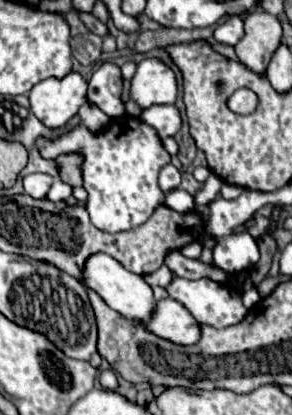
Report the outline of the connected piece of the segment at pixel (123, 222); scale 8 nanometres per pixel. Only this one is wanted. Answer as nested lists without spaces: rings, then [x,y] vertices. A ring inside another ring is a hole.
[[[114,118],[100,134],[90,132],[80,122],[70,132],[56,138],[38,136],[36,148],[46,160],[72,152],[82,156],[82,178],[88,192],[86,210],[90,214],[90,222],[98,230],[124,232],[142,226],[152,216],[154,208],[162,204],[158,172],[170,162],[170,154],[164,150],[158,132],[138,118]]]

